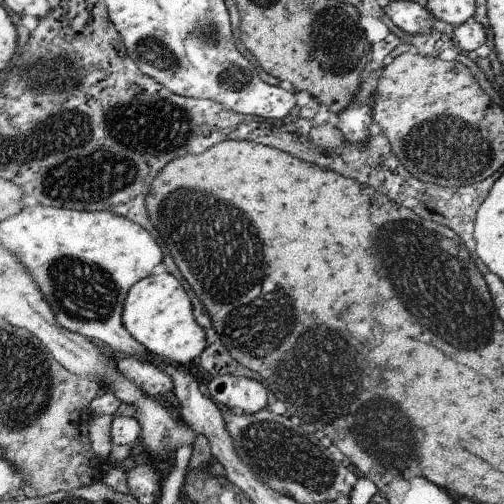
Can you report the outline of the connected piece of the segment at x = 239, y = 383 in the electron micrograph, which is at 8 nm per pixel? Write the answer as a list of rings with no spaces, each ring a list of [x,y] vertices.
[[[240,374],[218,376],[212,382],[206,382],[206,390],[208,397],[220,408],[227,406],[230,411],[242,414],[256,414],[268,405],[266,388],[258,380]]]

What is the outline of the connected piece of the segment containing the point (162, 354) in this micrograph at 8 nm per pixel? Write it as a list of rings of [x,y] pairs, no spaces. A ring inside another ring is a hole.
[[[172,274],[146,276],[136,282],[128,290],[122,310],[122,324],[130,336],[146,348],[146,352],[178,367],[195,362],[208,344],[204,328],[194,320],[186,290]]]

